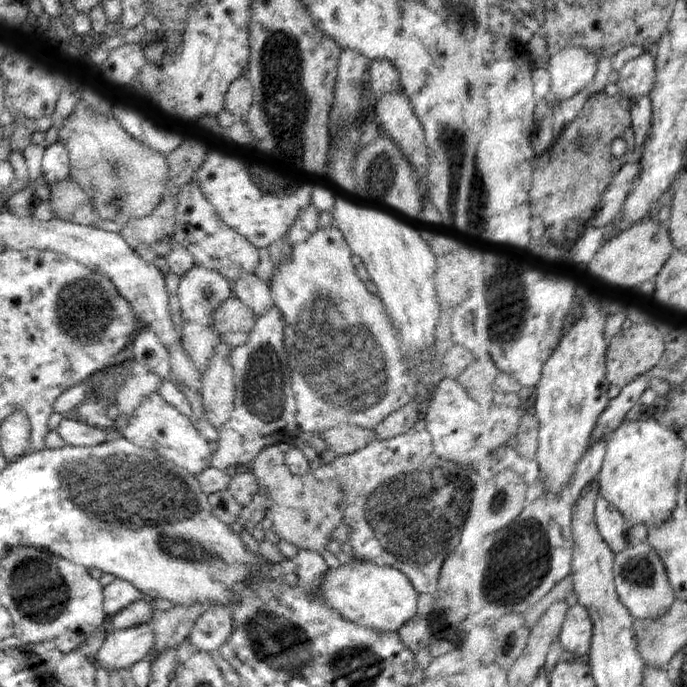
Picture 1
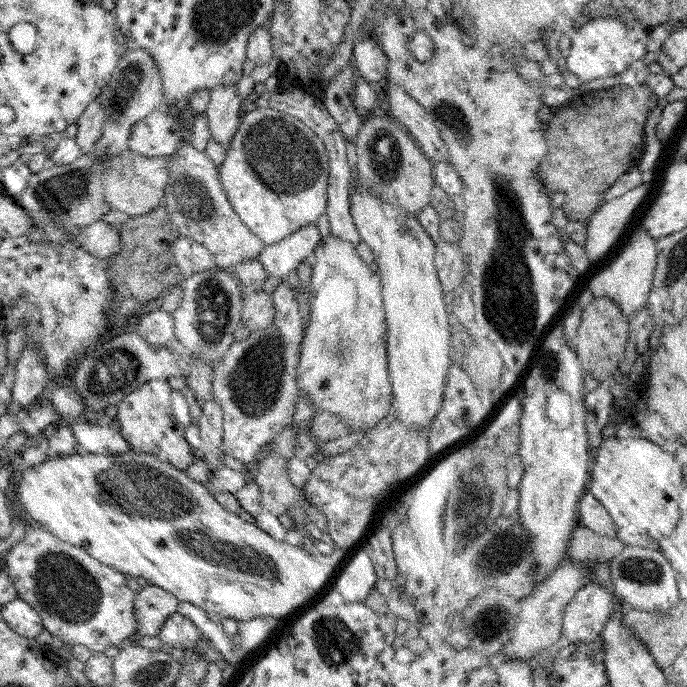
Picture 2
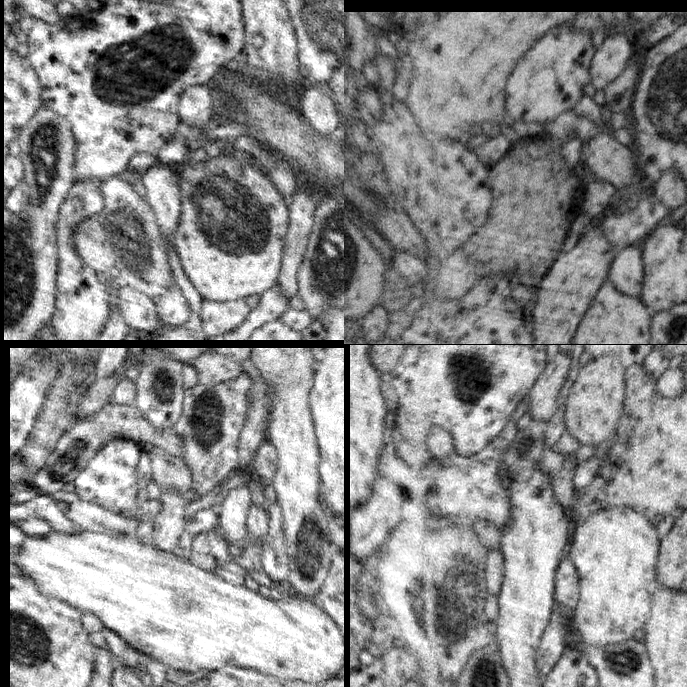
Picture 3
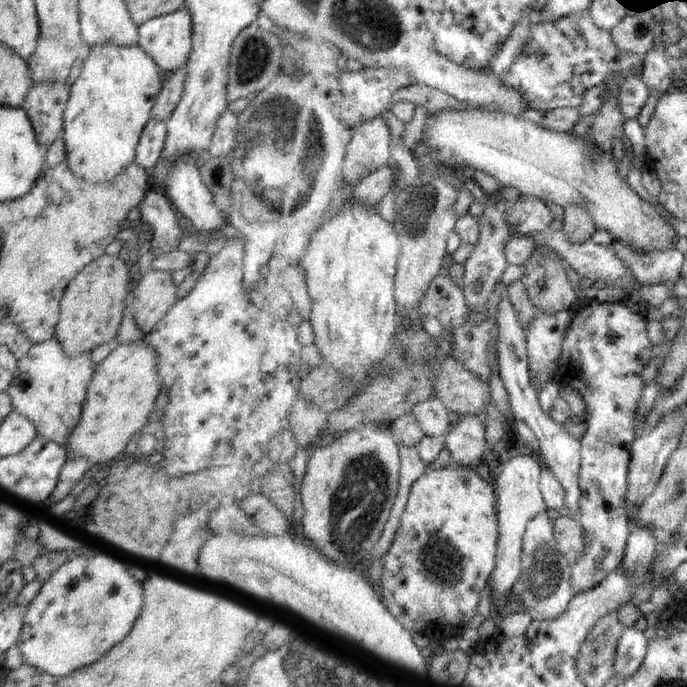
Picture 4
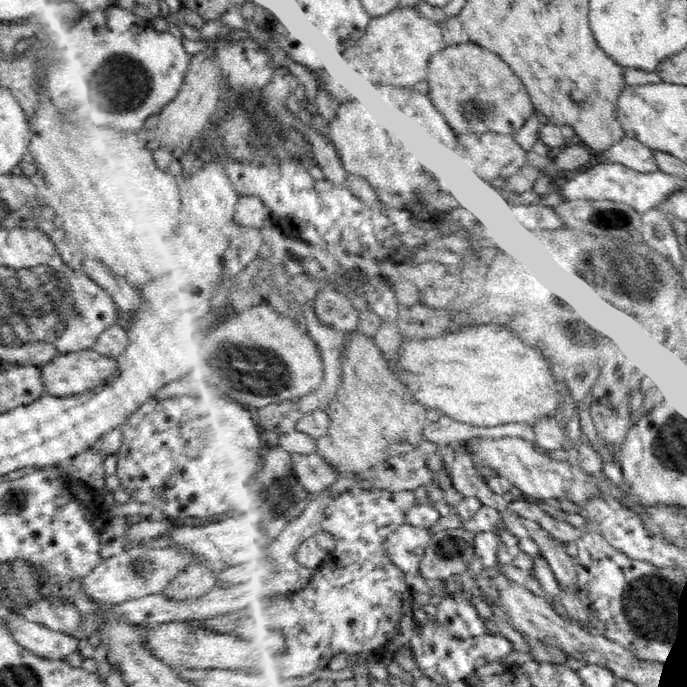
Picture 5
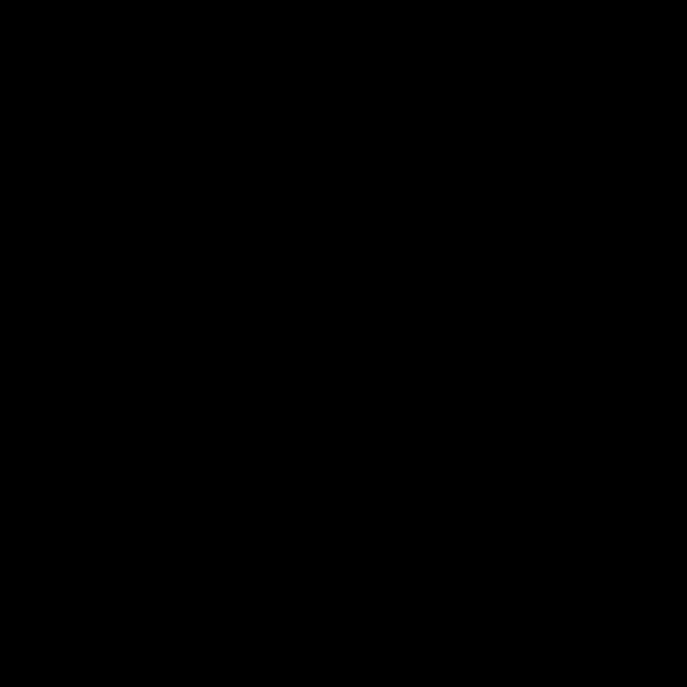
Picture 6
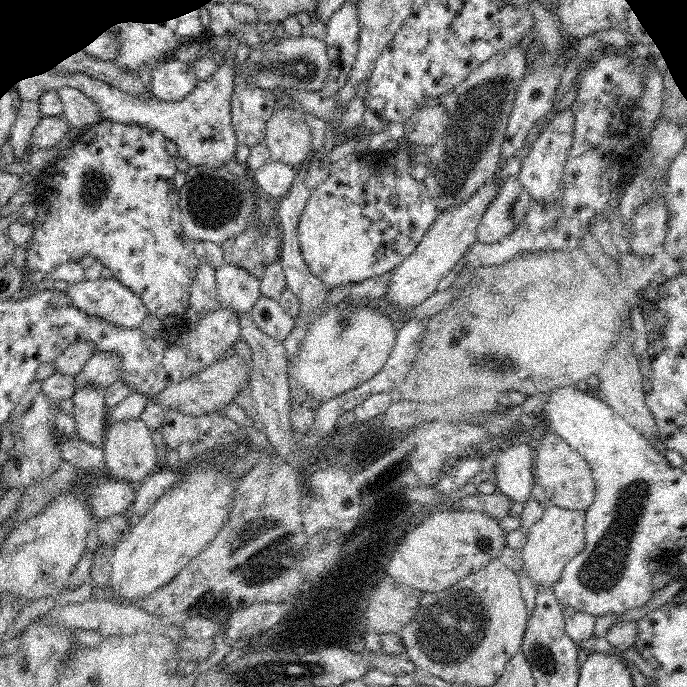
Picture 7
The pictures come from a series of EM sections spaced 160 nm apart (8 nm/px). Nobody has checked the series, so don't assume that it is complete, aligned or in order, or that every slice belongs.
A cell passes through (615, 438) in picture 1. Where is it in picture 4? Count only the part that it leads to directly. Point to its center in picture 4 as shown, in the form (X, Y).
(105, 106)

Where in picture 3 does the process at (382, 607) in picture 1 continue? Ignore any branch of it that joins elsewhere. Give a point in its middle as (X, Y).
(162, 607)

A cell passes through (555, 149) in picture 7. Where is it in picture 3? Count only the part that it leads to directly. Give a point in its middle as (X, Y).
(112, 73)

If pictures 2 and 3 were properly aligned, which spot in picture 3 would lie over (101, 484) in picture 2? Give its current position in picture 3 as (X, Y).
(63, 544)

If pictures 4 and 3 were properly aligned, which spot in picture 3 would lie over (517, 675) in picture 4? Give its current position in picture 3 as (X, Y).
(111, 125)

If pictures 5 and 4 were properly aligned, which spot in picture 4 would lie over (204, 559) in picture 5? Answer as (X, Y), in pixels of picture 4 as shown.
(545, 527)

